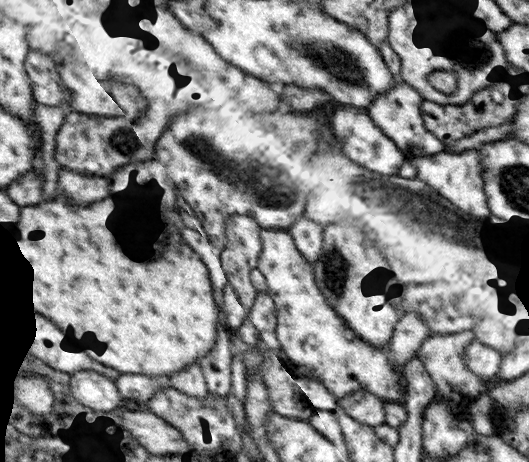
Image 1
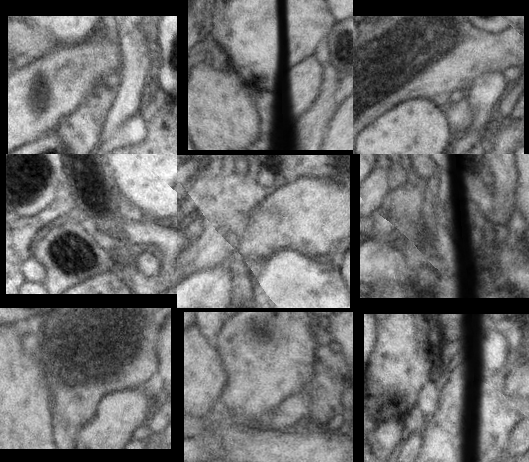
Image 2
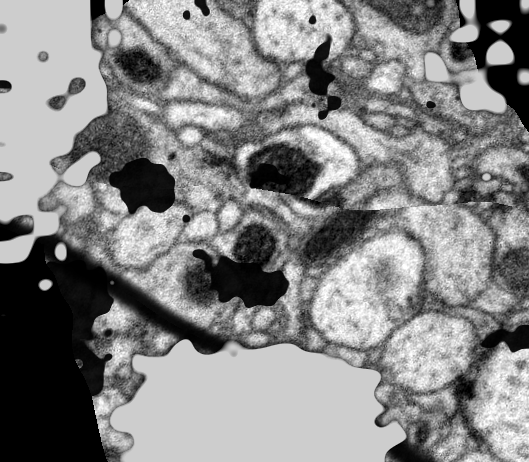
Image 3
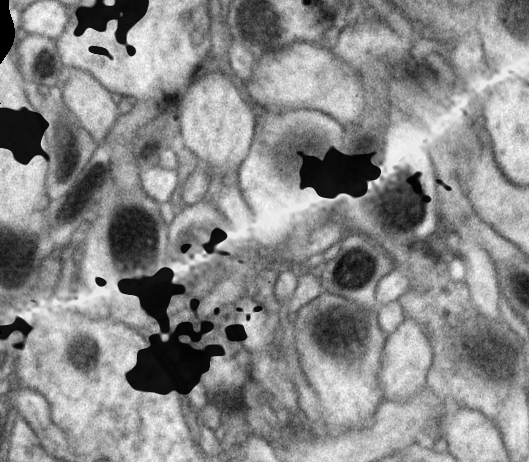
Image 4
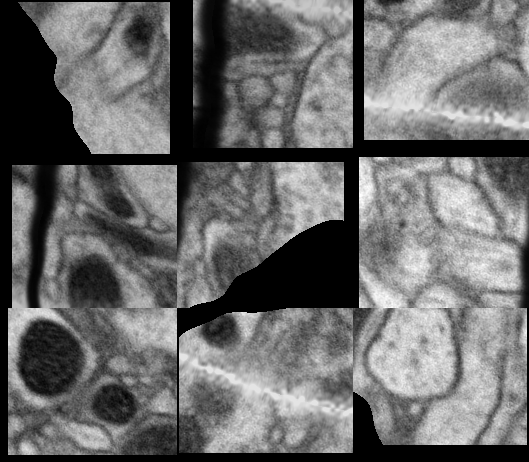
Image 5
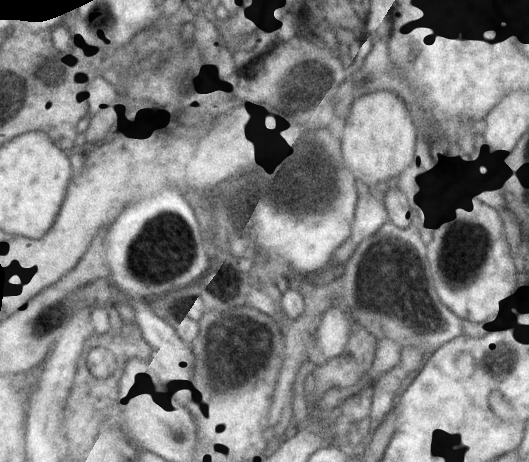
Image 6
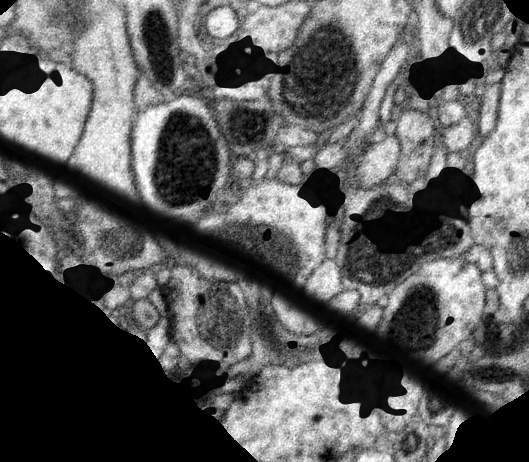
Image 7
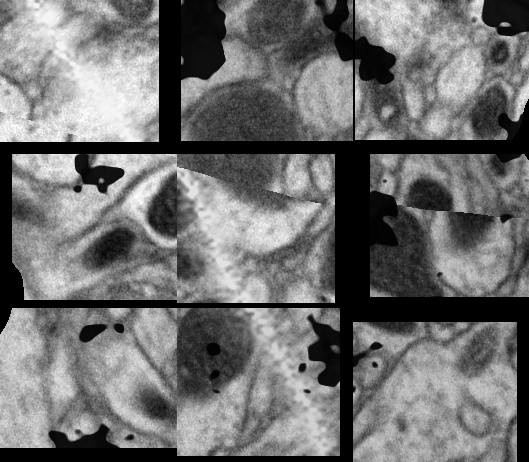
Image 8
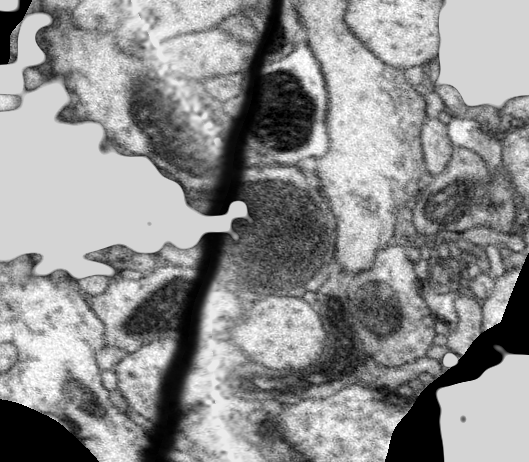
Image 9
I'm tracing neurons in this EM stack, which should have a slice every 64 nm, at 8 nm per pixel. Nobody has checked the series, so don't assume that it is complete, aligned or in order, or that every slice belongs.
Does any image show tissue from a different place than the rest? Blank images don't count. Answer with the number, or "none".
1

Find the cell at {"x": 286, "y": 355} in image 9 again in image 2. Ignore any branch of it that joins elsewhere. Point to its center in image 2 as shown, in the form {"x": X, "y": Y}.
{"x": 218, "y": 113}

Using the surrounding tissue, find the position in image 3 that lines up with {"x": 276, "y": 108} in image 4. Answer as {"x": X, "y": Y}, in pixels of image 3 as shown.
{"x": 432, "y": 283}

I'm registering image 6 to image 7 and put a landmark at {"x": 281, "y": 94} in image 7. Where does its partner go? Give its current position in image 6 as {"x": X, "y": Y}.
{"x": 217, "y": 318}

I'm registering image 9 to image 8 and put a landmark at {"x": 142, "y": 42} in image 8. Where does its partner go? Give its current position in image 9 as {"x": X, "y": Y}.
{"x": 399, "y": 198}

